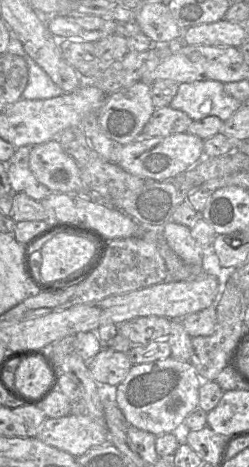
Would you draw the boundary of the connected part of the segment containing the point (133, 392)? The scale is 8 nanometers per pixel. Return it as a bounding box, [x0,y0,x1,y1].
[116,357,202,436]

